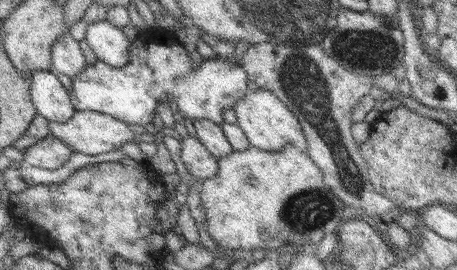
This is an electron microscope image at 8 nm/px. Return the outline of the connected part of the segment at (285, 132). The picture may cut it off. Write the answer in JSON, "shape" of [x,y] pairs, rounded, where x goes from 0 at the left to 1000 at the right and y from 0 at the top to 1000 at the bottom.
{"shape":[[[565,326],[540,333],[530,367],[510,396],[516,415],[516,463],[536,493],[545,533],[571,559],[604,567],[626,541],[643,541],[672,567],[674,537],[656,452],[635,400],[617,381],[593,337]]]}

